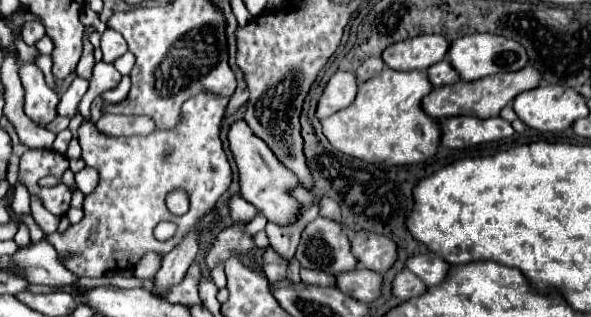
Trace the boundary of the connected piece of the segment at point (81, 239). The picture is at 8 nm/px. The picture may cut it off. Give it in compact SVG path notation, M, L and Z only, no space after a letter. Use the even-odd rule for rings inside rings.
M198 94L198 96L190 98L188 102L184 102L182 114L180 114L182 122L178 122L176 128L172 128L172 130L156 128L148 136L110 138L110 136L102 136L92 122L84 122L78 128L78 142L82 146L82 158L88 166L92 166L100 172L100 184L92 194L84 196L84 206L82 206L84 218L78 224L70 226L66 230L66 234L54 232L54 234L46 236L38 228L38 224L34 222L32 216L20 216L20 220L30 228L30 240L40 242L40 238L44 238L46 242L50 242L56 248L56 252L60 256L64 256L64 262L62 262L64 268L68 268L76 276L88 276L88 278L100 278L108 270L130 270L148 252L156 252L158 256L164 256L170 250L174 250L176 244L180 244L184 240L184 234L188 234L204 218L204 214L210 214L214 210L216 200L230 186L230 164L226 160L222 142L218 136L226 104L228 104L228 98L218 98L214 94ZM176 188L186 190L188 200L190 200L190 210L184 216L164 212L166 196ZM162 220L178 224L174 238L168 242L158 242L154 238L154 226Z

